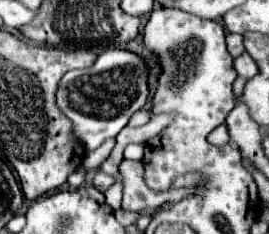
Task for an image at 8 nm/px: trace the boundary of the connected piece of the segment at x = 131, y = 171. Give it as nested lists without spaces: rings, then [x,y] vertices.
[[[123,160],[119,166],[119,172],[123,174],[123,210],[127,212],[141,212],[145,208],[157,208],[169,200],[185,198],[183,188],[181,190],[165,190],[155,192],[151,190],[143,180],[143,162]]]

